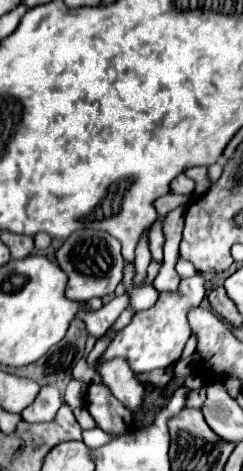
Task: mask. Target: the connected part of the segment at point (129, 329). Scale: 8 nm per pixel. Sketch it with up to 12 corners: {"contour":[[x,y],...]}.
{"contour":[[201,274],[161,292],[115,334],[103,360],[135,374],[173,366],[205,298]]}

